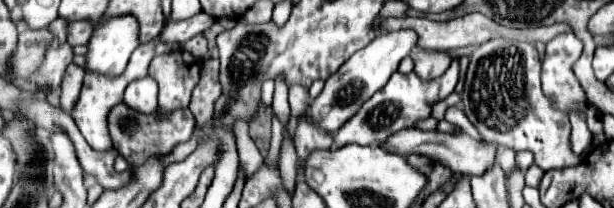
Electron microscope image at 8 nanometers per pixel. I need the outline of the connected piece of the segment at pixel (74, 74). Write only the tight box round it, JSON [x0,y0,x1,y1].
[59,65,83,113]

